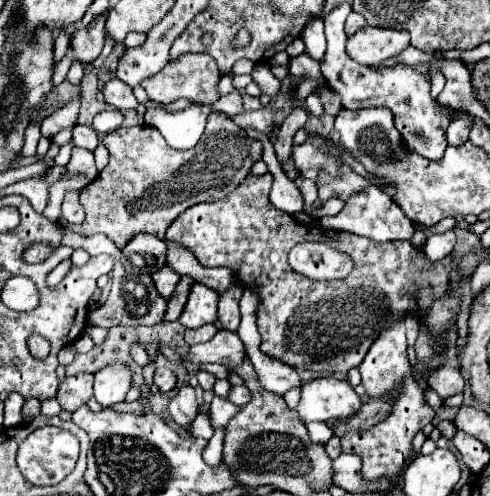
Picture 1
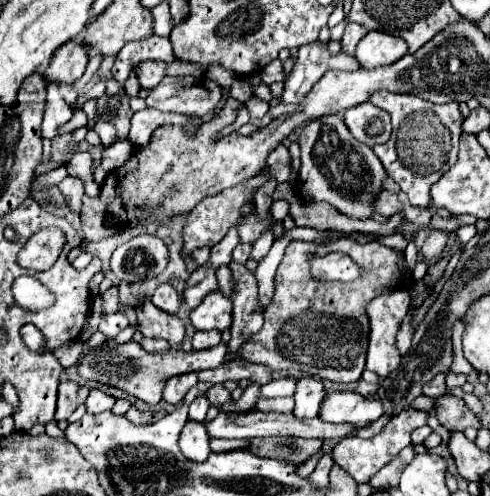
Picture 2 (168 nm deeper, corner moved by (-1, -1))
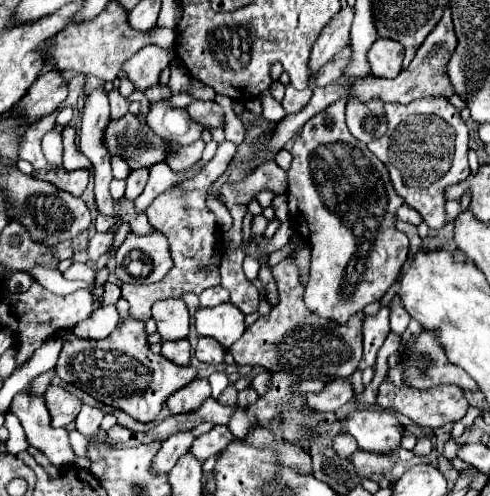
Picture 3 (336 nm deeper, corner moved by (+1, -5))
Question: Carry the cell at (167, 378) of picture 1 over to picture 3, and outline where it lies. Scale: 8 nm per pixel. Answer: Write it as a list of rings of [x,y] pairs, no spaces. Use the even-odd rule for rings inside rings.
[[[196,377],[192,383],[188,383],[186,387],[174,391],[166,405],[172,413],[188,413],[188,411],[194,411],[202,405],[202,401],[210,397],[210,385],[206,379],[202,377]]]

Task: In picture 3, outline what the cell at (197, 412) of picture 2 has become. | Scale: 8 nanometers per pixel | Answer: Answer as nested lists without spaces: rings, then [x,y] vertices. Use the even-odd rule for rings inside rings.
[[[184,431],[184,433],[170,435],[162,443],[162,449],[158,451],[158,455],[154,457],[154,463],[152,463],[154,473],[168,473],[176,465],[176,461],[180,459],[180,455],[184,455],[190,449],[190,443],[194,439],[196,437],[194,437],[192,431]]]

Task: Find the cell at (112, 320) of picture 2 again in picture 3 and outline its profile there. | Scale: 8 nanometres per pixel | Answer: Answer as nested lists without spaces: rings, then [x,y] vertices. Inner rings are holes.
[[[168,189],[166,193],[156,197],[154,203],[146,209],[146,217],[154,227],[158,227],[158,231],[162,231],[168,237],[174,267],[158,283],[150,283],[150,285],[122,283],[120,286],[121,296],[129,303],[130,315],[142,323],[150,319],[150,307],[154,301],[168,299],[168,297],[180,297],[182,293],[188,293],[188,291],[194,291],[198,295],[200,291],[220,283],[220,273],[216,267],[208,269],[206,273],[198,271],[198,265],[208,265],[210,257],[220,249],[220,241],[216,237],[216,229],[218,229],[216,217],[206,207],[206,191],[176,193]]]

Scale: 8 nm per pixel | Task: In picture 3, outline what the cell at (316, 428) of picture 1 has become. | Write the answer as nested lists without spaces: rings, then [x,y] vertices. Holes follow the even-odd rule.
[[[334,379],[326,383],[320,393],[306,393],[304,395],[304,409],[314,413],[328,413],[340,409],[346,401],[354,395],[352,385],[346,379]]]

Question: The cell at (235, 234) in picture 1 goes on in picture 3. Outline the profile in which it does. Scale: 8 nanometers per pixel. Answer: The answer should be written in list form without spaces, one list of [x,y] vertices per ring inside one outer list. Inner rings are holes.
[[[286,257],[272,267],[272,275],[278,283],[278,303],[270,315],[258,317],[244,335],[230,347],[236,365],[260,365],[268,371],[284,371],[290,375],[322,375],[332,379],[346,379],[362,361],[362,311],[352,315],[348,323],[338,325],[326,321],[306,309],[304,283],[300,269],[292,257]]]

